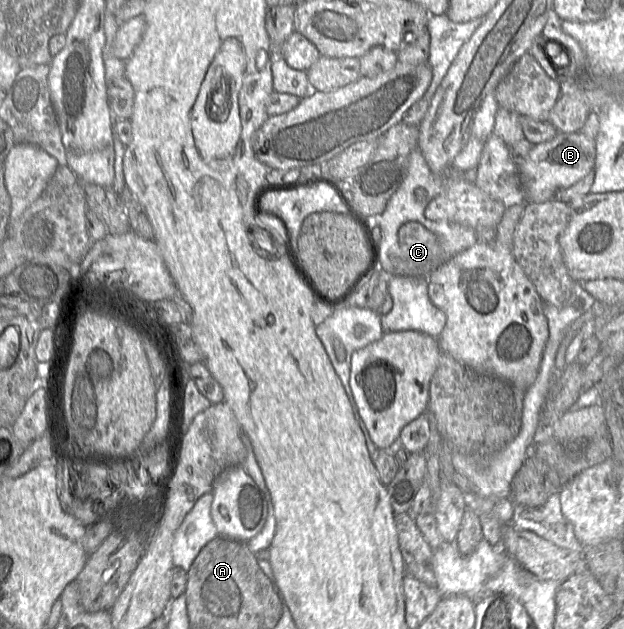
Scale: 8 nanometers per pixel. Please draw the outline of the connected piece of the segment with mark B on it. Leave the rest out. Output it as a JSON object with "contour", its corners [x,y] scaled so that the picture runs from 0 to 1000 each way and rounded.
{"contour":[[[931,208],[899,211],[881,224],[854,231],[840,259],[830,264],[845,323],[870,323],[889,315],[896,300],[925,291],[954,266],[955,219]]]}

